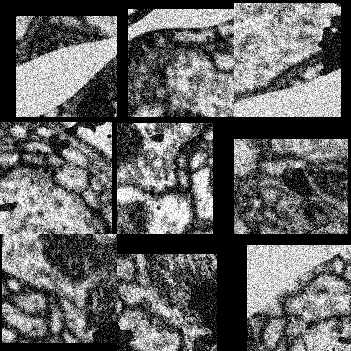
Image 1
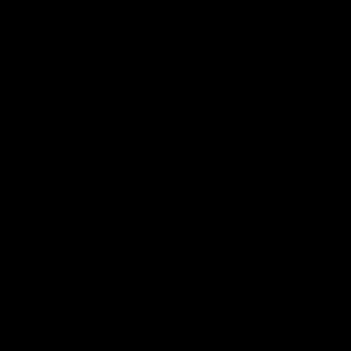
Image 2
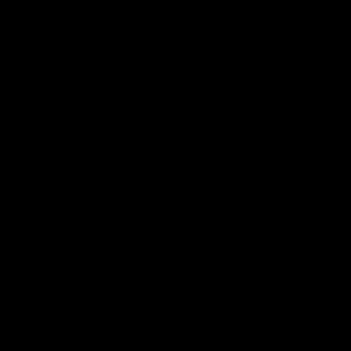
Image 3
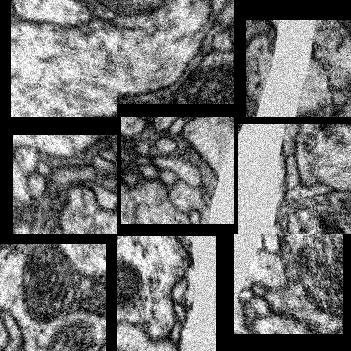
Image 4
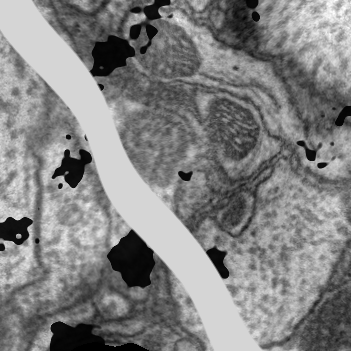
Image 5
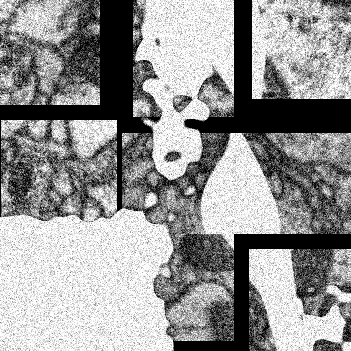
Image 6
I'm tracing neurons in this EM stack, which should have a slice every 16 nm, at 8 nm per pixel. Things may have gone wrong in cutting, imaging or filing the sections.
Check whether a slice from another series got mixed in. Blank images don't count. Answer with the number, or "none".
5

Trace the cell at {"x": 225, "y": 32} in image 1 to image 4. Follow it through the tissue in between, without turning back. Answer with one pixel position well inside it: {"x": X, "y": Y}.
{"x": 103, "y": 166}

